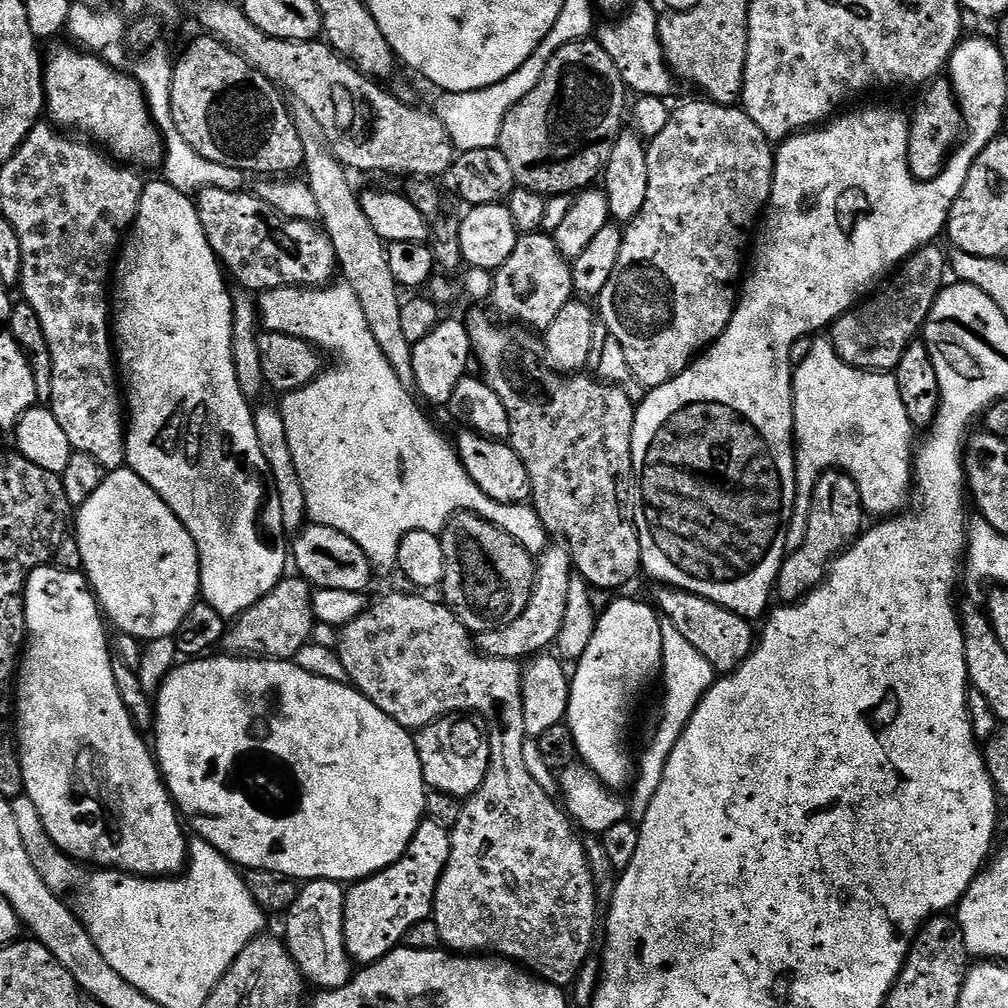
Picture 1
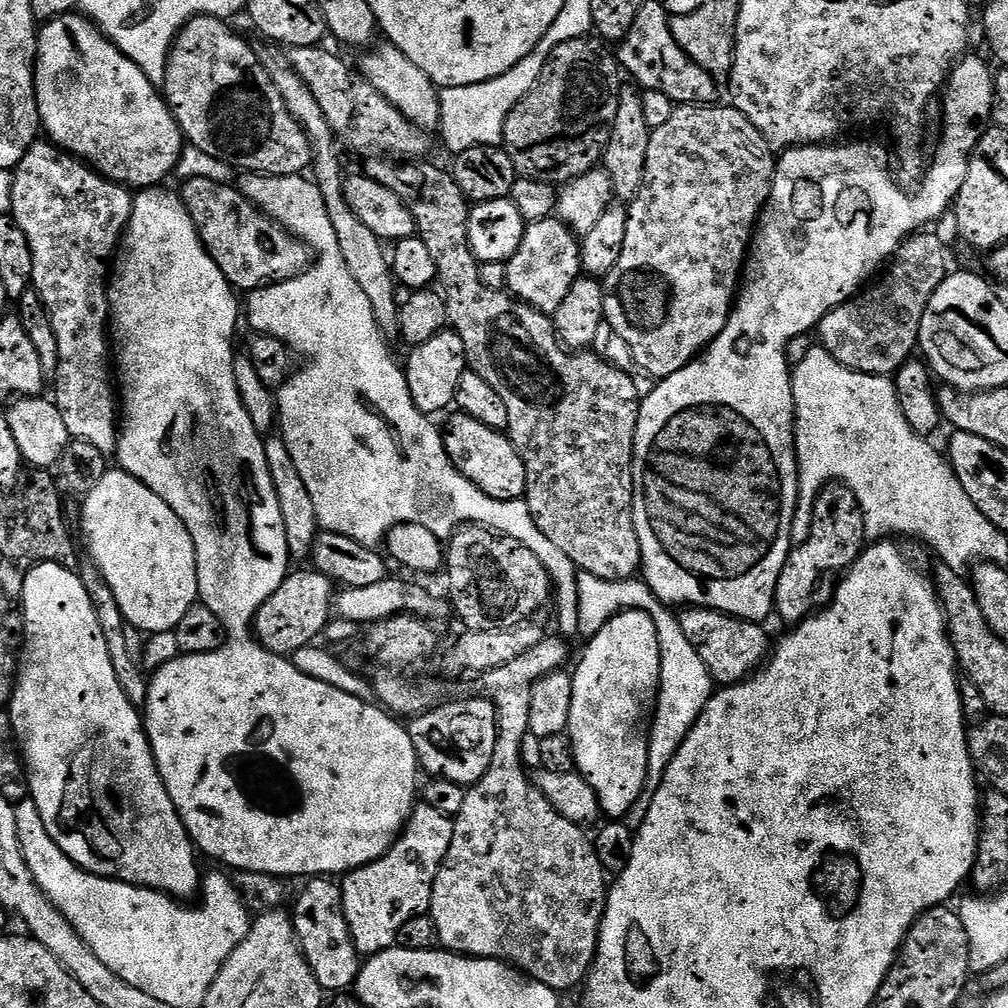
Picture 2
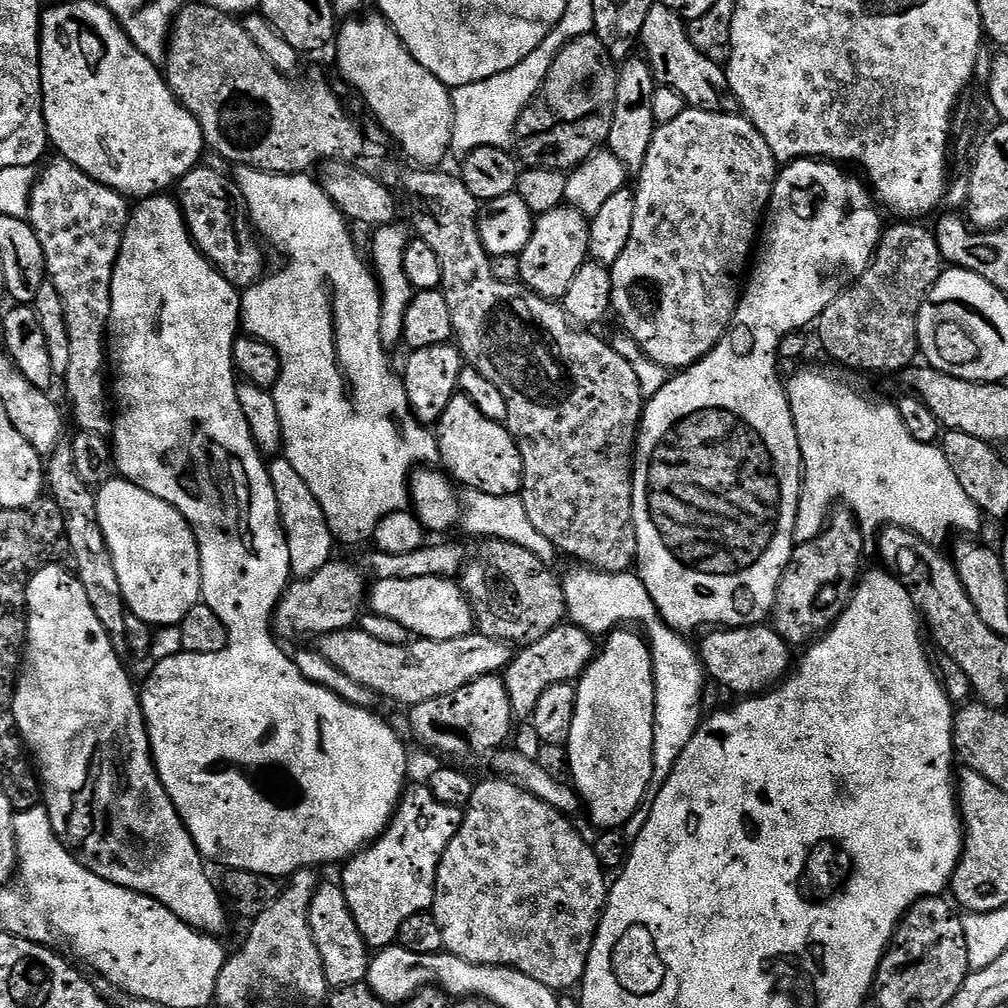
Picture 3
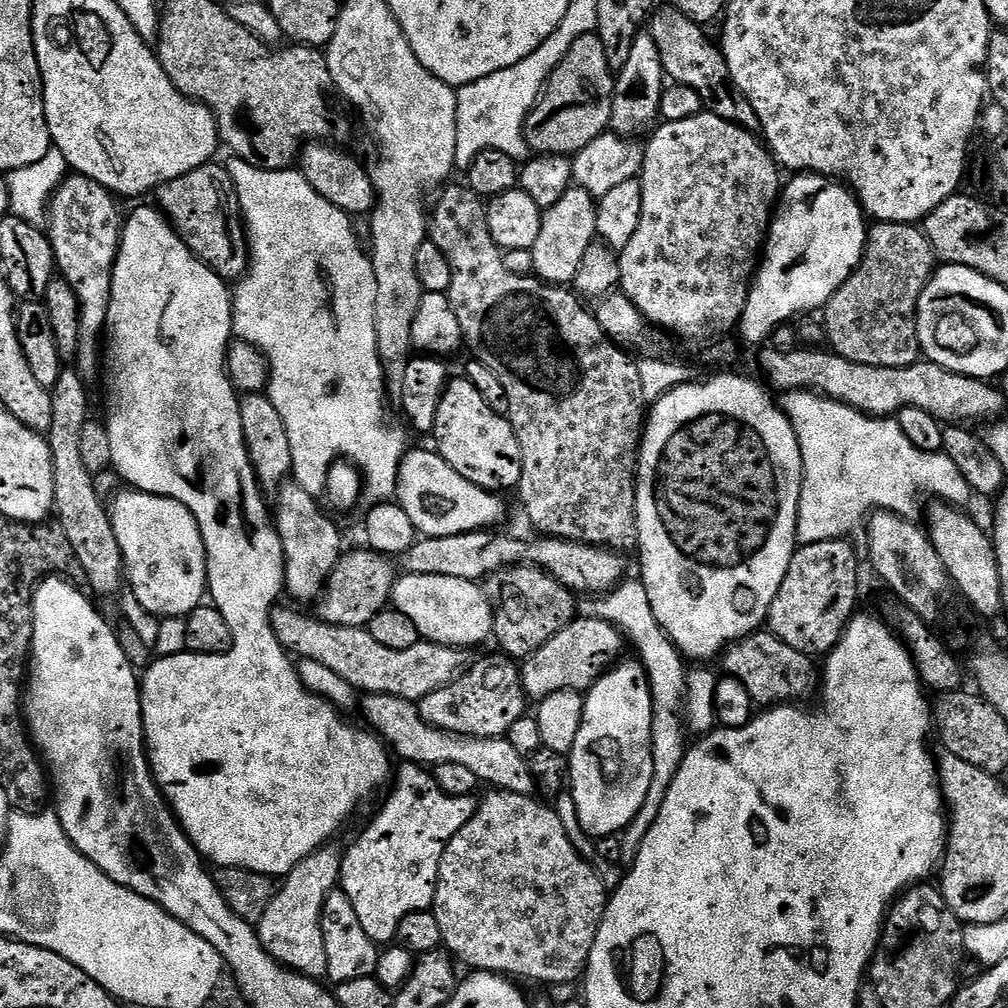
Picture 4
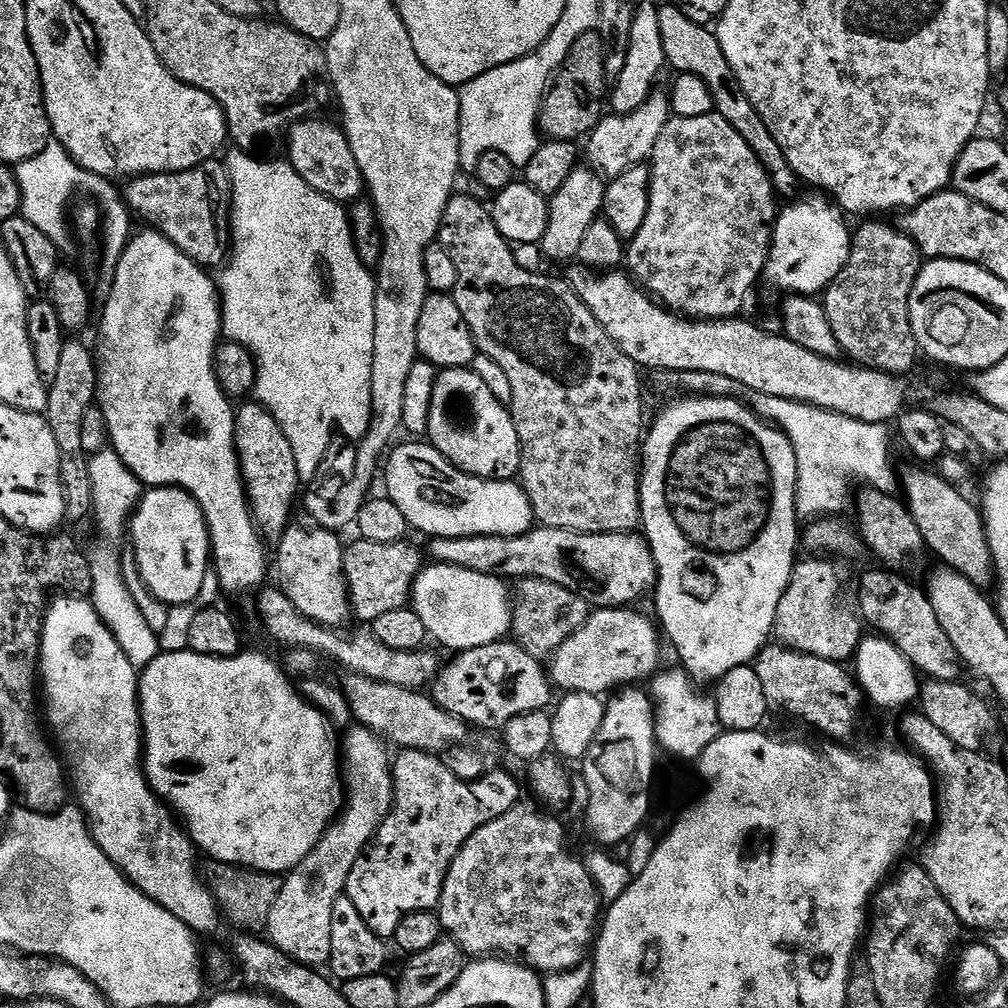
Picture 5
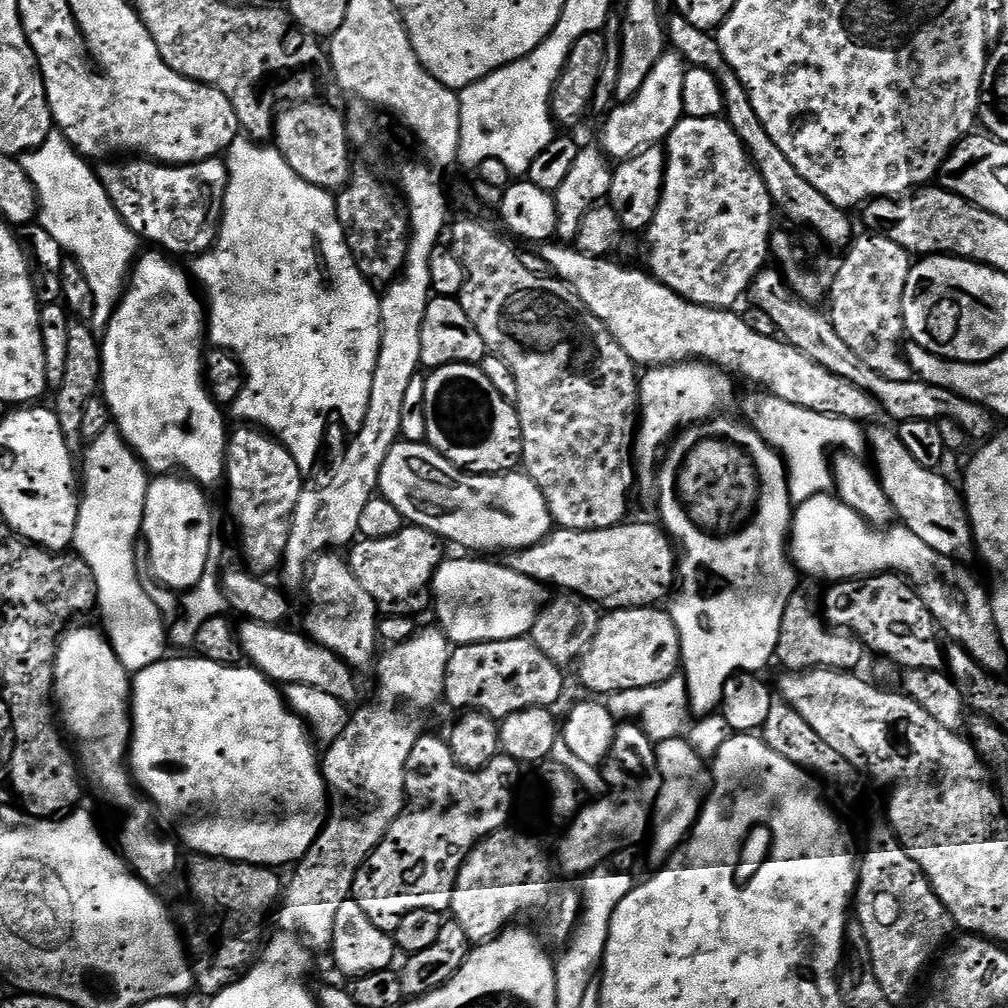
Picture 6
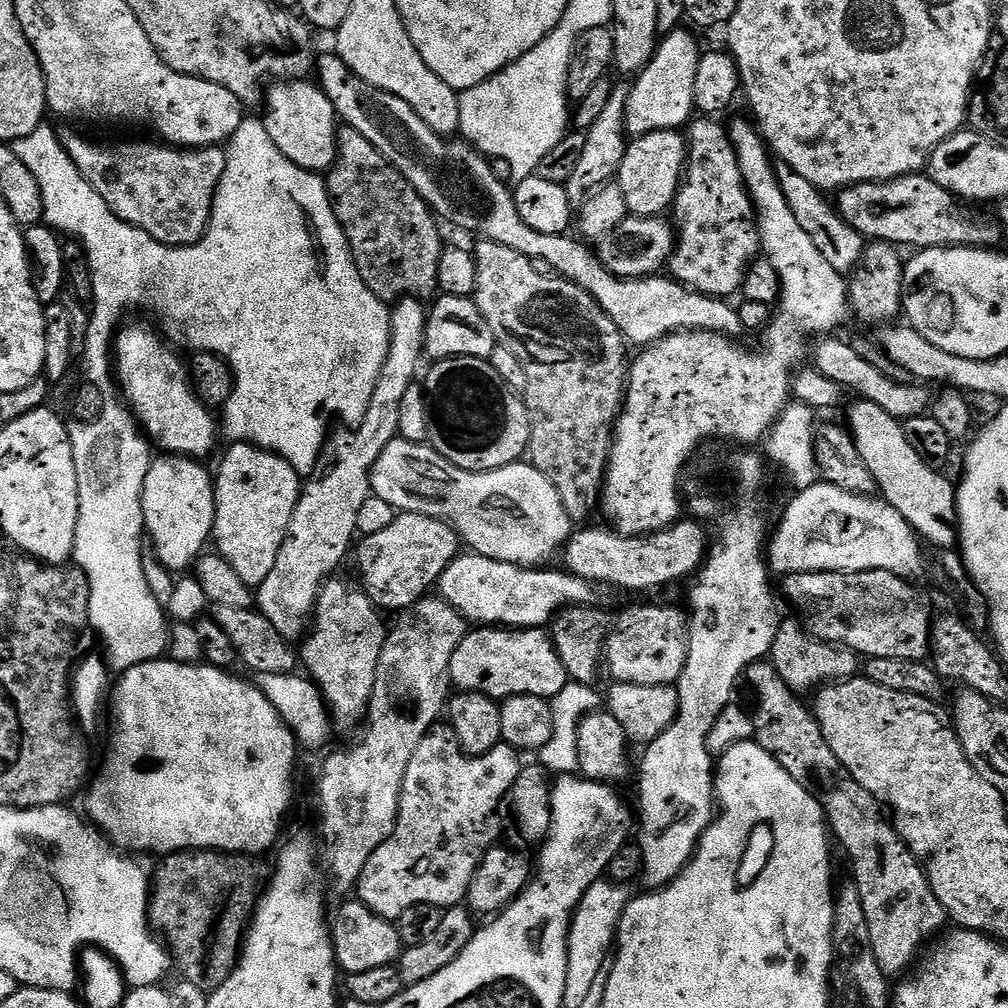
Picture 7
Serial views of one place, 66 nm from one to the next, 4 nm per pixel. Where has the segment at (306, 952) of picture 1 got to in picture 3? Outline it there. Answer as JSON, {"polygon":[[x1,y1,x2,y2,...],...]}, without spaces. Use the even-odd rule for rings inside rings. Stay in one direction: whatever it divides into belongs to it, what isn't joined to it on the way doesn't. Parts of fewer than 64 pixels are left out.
{"polygon":[[321,883,317,887,310,902,308,921,314,942,318,946,318,954,322,954,322,966,326,970,329,989,365,983,368,978,370,949,358,930,358,922,354,922,354,914,350,914,346,894,339,883]]}

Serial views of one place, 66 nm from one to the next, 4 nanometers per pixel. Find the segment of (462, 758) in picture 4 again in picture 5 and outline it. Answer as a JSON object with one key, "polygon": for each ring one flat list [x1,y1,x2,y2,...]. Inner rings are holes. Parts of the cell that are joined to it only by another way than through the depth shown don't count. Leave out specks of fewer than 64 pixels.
{"polygon":[[344,672,338,686,344,692,346,702,350,702,352,719,361,728,369,728,378,736,383,736,389,745,397,749,413,748,423,752,447,754,459,748,470,733,469,725,463,720,455,720,448,712,436,705,427,691,403,688,386,682,366,678,362,674]]}

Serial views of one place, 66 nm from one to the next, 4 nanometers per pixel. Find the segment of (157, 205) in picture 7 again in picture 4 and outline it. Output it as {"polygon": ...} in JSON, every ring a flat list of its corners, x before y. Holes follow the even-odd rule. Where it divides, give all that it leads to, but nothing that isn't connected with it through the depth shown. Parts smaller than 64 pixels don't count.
{"polygon":[[216,163,203,164,190,170,190,174,182,174,182,178,166,182,156,189,154,199,184,245,202,263,213,268,225,282,239,282,248,270,248,237,240,234,236,240,236,248,232,245,232,227,241,219,240,198,234,194,227,167,223,163]]}

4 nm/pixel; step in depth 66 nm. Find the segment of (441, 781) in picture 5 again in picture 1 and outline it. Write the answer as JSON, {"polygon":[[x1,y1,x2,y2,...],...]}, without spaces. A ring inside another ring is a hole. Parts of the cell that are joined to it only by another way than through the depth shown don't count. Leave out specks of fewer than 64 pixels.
{"polygon":[[425,819,418,826,410,846,402,854,402,858,398,858,398,862,382,869,381,872,376,872,373,876,367,876,364,880,355,881,347,889,344,898,344,941,349,957,357,965,375,964,387,952,401,947,406,930,410,930,410,926,431,917,432,904,436,901,436,887,446,870,446,862,450,862,451,849,452,838,449,829,434,820]]}

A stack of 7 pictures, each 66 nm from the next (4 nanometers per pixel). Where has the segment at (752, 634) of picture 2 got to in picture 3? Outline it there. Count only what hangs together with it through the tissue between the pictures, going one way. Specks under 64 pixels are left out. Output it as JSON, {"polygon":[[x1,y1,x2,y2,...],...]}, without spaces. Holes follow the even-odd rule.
{"polygon":[[752,624,748,628,716,628,705,631,703,636,704,641,698,644,698,655,707,679,737,692,740,698,769,691,789,675,794,664,793,649,771,626]]}

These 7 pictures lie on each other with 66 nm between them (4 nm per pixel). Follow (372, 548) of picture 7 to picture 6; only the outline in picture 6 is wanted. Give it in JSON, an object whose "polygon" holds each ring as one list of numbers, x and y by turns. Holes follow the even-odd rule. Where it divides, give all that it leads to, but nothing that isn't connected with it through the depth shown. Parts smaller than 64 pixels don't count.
{"polygon":[[405,526,377,536,380,536,377,540,357,539,347,553,347,562,362,590,376,600,381,613,404,612,408,603,423,588,425,591,431,585,440,561,445,559,445,545,430,530,415,526]]}

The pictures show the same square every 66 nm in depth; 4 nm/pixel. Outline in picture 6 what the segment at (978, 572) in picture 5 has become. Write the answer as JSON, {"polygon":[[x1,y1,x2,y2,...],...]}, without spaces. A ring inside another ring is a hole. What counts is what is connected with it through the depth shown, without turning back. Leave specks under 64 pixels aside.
{"polygon":[[869,427,866,432,866,444,872,448,871,463,881,486,886,490,886,498,894,506,897,517,903,527,909,528,926,546,938,550,961,562,973,555,972,524,968,521,968,510,963,495,939,471,922,466,914,454,900,441,899,431,888,428]]}

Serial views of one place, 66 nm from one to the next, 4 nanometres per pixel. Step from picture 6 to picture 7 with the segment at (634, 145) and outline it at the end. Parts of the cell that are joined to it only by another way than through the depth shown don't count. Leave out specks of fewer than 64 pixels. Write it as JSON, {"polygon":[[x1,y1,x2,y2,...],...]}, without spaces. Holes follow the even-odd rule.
{"polygon":[[681,26,675,32,667,33,657,43,654,58,635,77,634,85,628,93,628,109,624,115,624,126,629,137,639,138,651,132,680,130,693,119,696,108,694,78,698,78,702,47,686,29]]}

